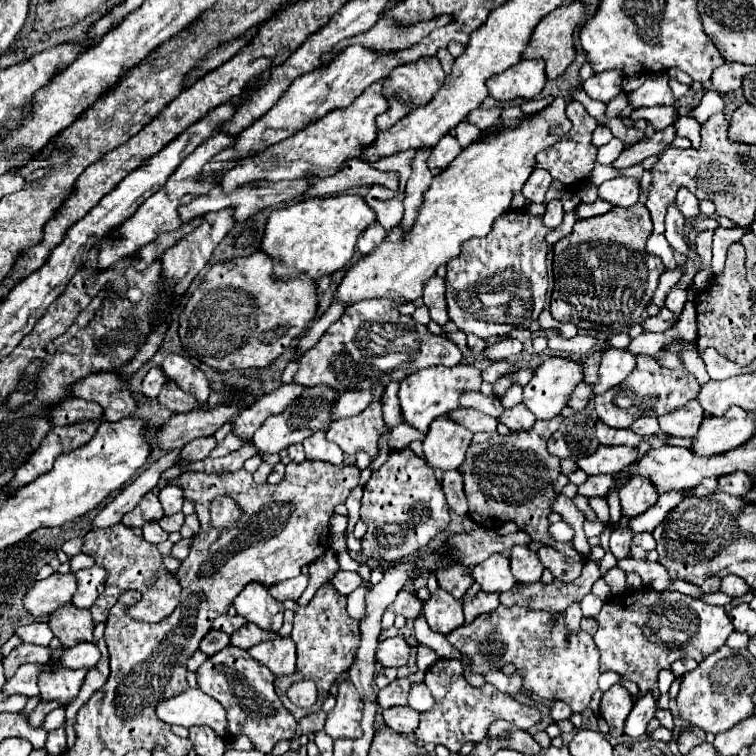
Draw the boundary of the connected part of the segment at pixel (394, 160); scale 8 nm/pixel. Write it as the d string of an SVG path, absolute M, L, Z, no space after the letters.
M416 150L396 152L396 154L392 154L392 156L378 158L376 162L372 162L372 166L378 168L378 170L384 170L384 172L388 172L388 170L398 172L398 174L400 174L400 184L404 186L406 180L408 180L408 176L410 176L410 168L408 168L408 164L412 162L412 156L414 156L414 154L416 154Z

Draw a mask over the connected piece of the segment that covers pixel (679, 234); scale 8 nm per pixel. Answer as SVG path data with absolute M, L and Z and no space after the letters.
M670 204L668 212L666 212L666 240L680 254L687 254L690 250L683 235L684 227L684 216L678 212L676 204Z

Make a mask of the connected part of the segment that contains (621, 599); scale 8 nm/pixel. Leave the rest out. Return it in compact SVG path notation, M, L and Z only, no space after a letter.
M646 586L640 590L628 588L626 592L606 600L602 612L596 616L596 622L598 622L598 632L594 634L594 642L600 650L600 672L608 670L616 672L638 686L638 698L652 694L656 700L660 698L658 692L660 670L670 668L672 662L678 658L694 658L696 662L702 662L708 654L722 648L728 636L734 632L732 622L728 620L722 606L710 606L704 604L700 598L692 598L680 592L654 592Z

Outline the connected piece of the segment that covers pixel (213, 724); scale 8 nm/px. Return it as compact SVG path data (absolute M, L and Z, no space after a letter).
M188 688L180 696L162 700L156 706L156 716L160 716L160 720L166 724L178 724L182 728L190 728L196 724L208 724L222 738L228 736L224 732L224 726L226 726L224 708L216 704L216 700L212 700L210 696L202 694L200 690Z

